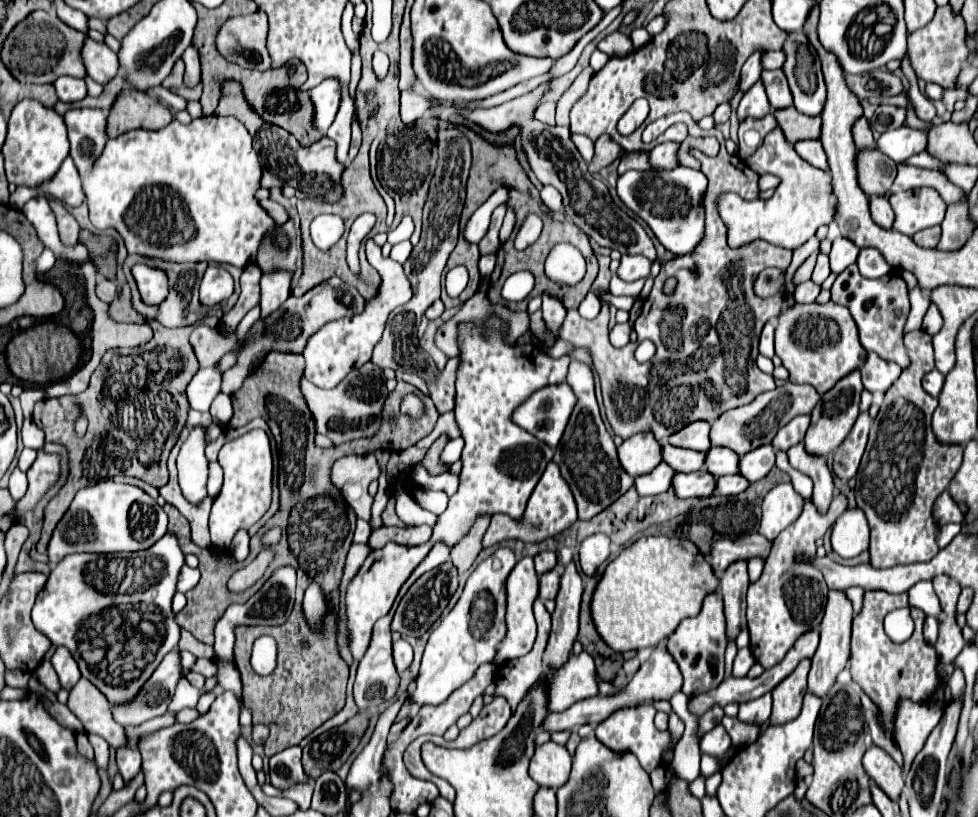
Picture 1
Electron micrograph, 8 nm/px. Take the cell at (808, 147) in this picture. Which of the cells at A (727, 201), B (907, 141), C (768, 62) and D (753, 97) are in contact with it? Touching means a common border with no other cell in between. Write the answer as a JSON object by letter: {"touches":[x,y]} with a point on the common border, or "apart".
{"A":{"touches":[808,161]},"B":"apart","C":"apart","D":"apart"}

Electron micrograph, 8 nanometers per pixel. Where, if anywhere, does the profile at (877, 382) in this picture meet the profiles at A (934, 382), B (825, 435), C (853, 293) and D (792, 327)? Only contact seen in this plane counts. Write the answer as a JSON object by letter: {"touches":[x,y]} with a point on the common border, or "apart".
{"A":"apart","B":{"touches":[860,379]},"C":{"touches":[886,359]},"D":{"touches":[864,361]}}

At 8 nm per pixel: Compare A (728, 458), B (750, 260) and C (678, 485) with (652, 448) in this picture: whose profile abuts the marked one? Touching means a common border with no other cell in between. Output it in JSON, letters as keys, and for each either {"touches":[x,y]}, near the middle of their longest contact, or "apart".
{"A":"apart","B":{"touches":[644,431]},"C":"apart"}

